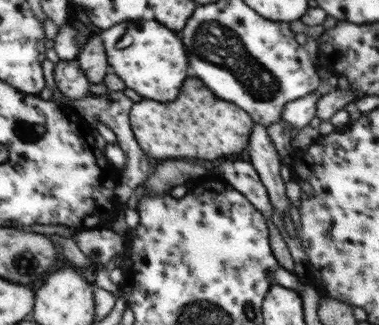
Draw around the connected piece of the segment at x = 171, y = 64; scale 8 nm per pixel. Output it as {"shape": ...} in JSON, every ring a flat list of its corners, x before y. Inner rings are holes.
{"shape":[[151,17,149,20,120,22,102,31,100,36,110,69,127,84,127,88,133,88,139,96,157,100,157,102,169,102,179,96,183,80,187,78,189,58,187,58,187,50,183,42,175,36,173,30,165,28,163,24,155,22,155,19],[131,30,133,30,135,42,127,48,117,48,117,42]]}

